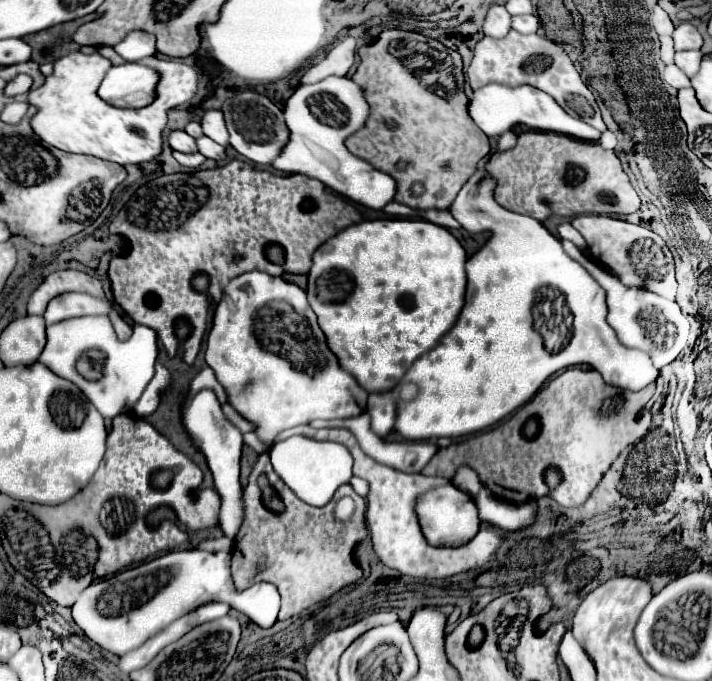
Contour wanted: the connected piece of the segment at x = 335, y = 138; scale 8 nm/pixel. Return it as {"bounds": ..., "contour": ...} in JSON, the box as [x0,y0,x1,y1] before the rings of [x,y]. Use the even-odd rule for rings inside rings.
{"bounds":[272,76,396,210],"contour":[[[328,76],[318,84],[296,88],[284,106],[284,118],[290,126],[290,142],[272,162],[272,166],[284,174],[288,172],[316,178],[348,200],[372,210],[380,210],[392,202],[396,194],[394,178],[378,172],[366,160],[350,154],[344,144],[349,136],[366,124],[368,116],[370,104],[364,96],[364,88],[348,76]]]}

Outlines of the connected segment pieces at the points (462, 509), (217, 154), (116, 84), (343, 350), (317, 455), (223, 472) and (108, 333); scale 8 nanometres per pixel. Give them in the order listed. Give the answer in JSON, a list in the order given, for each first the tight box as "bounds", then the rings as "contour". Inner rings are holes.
[{"bounds":[416,484,480,548],"contour":[[[452,484],[438,486],[438,488],[426,492],[424,498],[418,500],[416,512],[420,518],[422,532],[424,532],[430,546],[456,548],[456,546],[468,544],[480,530],[480,518],[478,518],[478,508],[474,504],[474,500],[466,492],[458,490]]]},{"bounds":[196,136,226,162],"contour":[[[202,136],[202,138],[198,138],[198,140],[196,140],[196,144],[198,144],[198,152],[200,152],[200,154],[204,154],[206,158],[212,158],[212,160],[216,160],[216,162],[220,162],[220,160],[226,160],[224,146],[216,144],[216,142],[214,142],[214,140],[210,140],[208,136]]]},{"bounds":[100,62,160,108],"contour":[[[138,62],[112,66],[100,86],[100,98],[118,108],[142,108],[154,102],[160,72]]]},{"bounds":[308,218,466,392],"contour":[[[384,218],[384,220],[370,220],[370,222],[360,222],[354,224],[346,230],[342,230],[340,234],[332,236],[328,242],[324,242],[316,252],[314,252],[314,264],[312,270],[308,272],[308,302],[314,310],[314,314],[318,316],[318,324],[322,328],[322,332],[326,334],[328,346],[330,350],[338,356],[340,364],[344,366],[346,372],[350,372],[358,384],[366,390],[366,392],[386,392],[392,386],[396,386],[400,382],[400,378],[404,376],[404,372],[412,366],[412,362],[416,358],[420,358],[422,354],[426,354],[428,350],[432,350],[440,338],[454,326],[462,306],[464,306],[464,288],[466,288],[466,272],[464,272],[464,262],[466,262],[466,252],[462,248],[462,244],[442,226],[436,226],[432,222],[426,220],[404,220],[404,218]]]},{"bounds":[270,436,353,506],"contour":[[[290,436],[270,448],[270,458],[276,474],[300,500],[310,506],[326,506],[332,500],[334,492],[349,482],[353,475],[353,458],[346,446],[338,442],[318,442],[306,436]],[[326,450],[336,450],[336,454],[330,452],[330,456],[324,456]]]},{"bounds":[182,388,244,538],"contour":[[[204,388],[200,390],[190,406],[186,408],[182,416],[182,424],[186,432],[200,442],[200,450],[206,456],[206,462],[214,476],[214,486],[220,494],[222,506],[220,506],[220,518],[218,524],[224,532],[224,536],[232,538],[238,534],[242,520],[244,520],[244,500],[242,500],[242,486],[240,486],[240,452],[242,452],[242,434],[224,418],[220,402],[214,394],[214,390]]]},{"bounds":[40,316,158,418],"contour":[[[82,316],[46,327],[48,342],[40,354],[40,362],[60,378],[76,384],[104,418],[116,418],[124,410],[130,410],[150,384],[158,354],[154,330],[134,326],[134,334],[126,342],[120,342],[108,316]],[[82,362],[84,374],[80,372]]]}]

